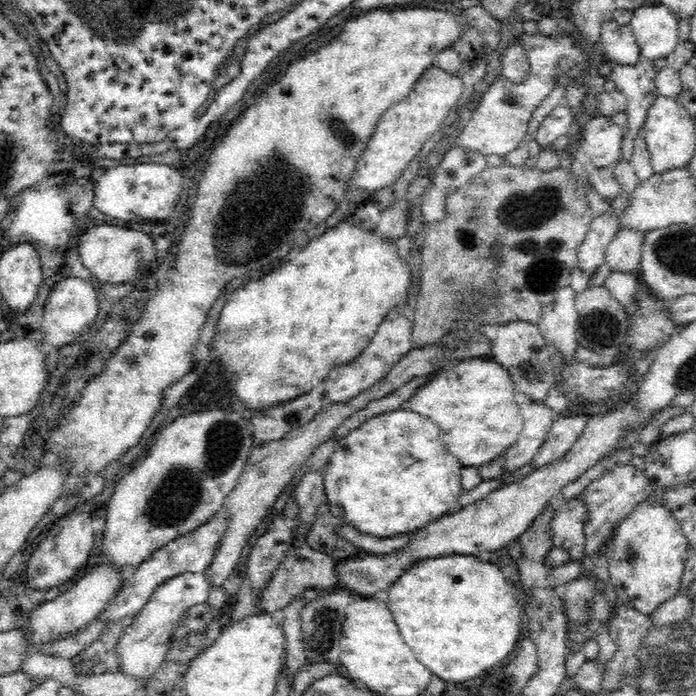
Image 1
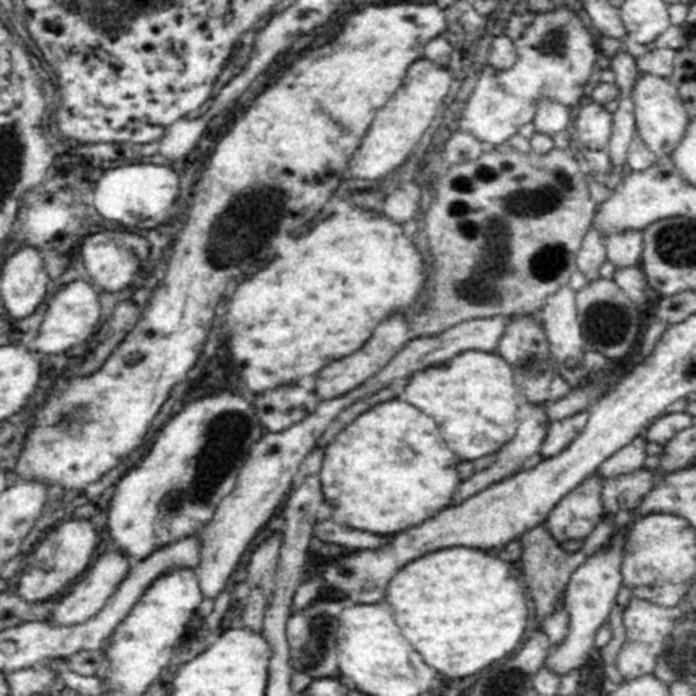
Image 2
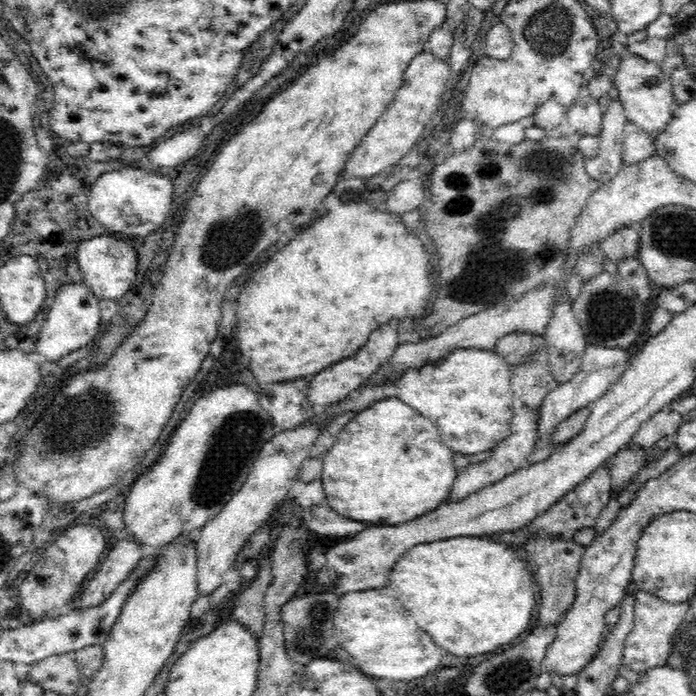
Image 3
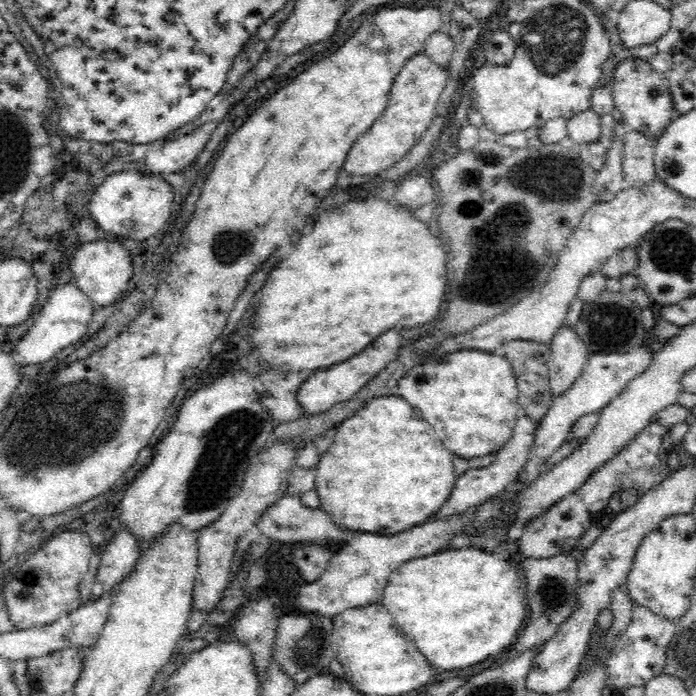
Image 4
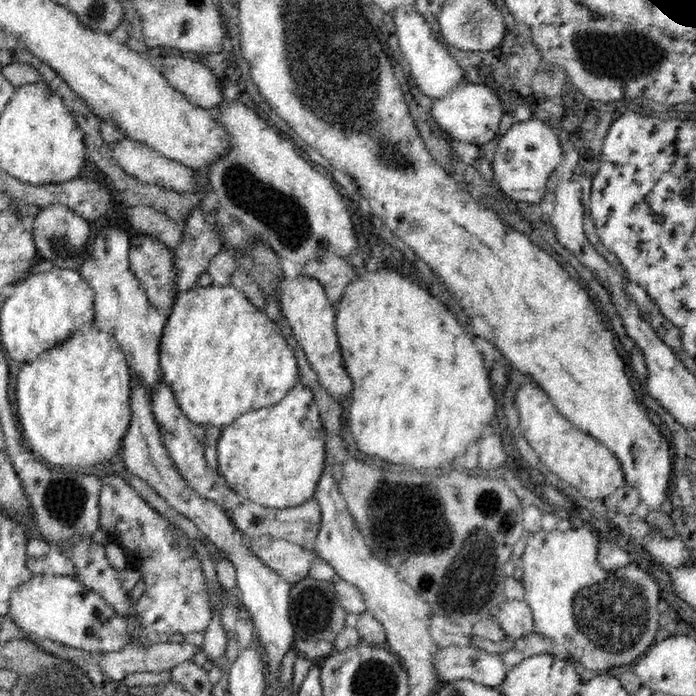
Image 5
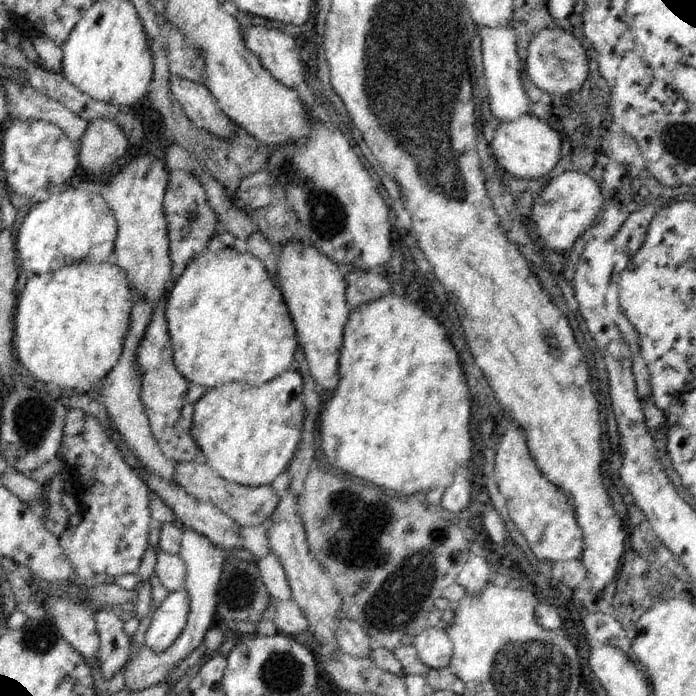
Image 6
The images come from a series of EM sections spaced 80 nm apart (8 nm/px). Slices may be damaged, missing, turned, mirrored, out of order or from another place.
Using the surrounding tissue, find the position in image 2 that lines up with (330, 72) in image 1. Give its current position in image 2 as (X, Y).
(329, 64)

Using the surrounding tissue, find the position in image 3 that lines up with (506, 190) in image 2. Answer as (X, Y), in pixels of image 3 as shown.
(502, 183)

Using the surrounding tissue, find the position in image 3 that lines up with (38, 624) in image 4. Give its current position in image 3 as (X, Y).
(46, 623)

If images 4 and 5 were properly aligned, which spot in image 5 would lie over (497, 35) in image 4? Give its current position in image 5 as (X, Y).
(623, 559)

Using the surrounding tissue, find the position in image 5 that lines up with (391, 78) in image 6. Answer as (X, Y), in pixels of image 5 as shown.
(315, 76)

